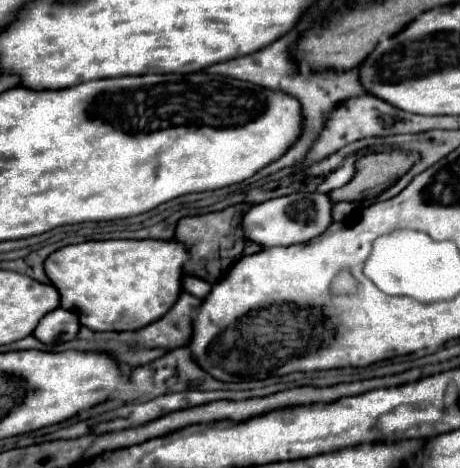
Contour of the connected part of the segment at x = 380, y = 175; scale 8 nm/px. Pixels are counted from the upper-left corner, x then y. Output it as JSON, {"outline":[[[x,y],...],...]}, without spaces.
{"outline":[[[388,152],[388,154],[366,154],[354,164],[354,176],[348,184],[328,192],[332,202],[348,200],[360,202],[376,198],[388,186],[392,186],[402,174],[410,170],[416,162],[416,156],[404,152]]]}

